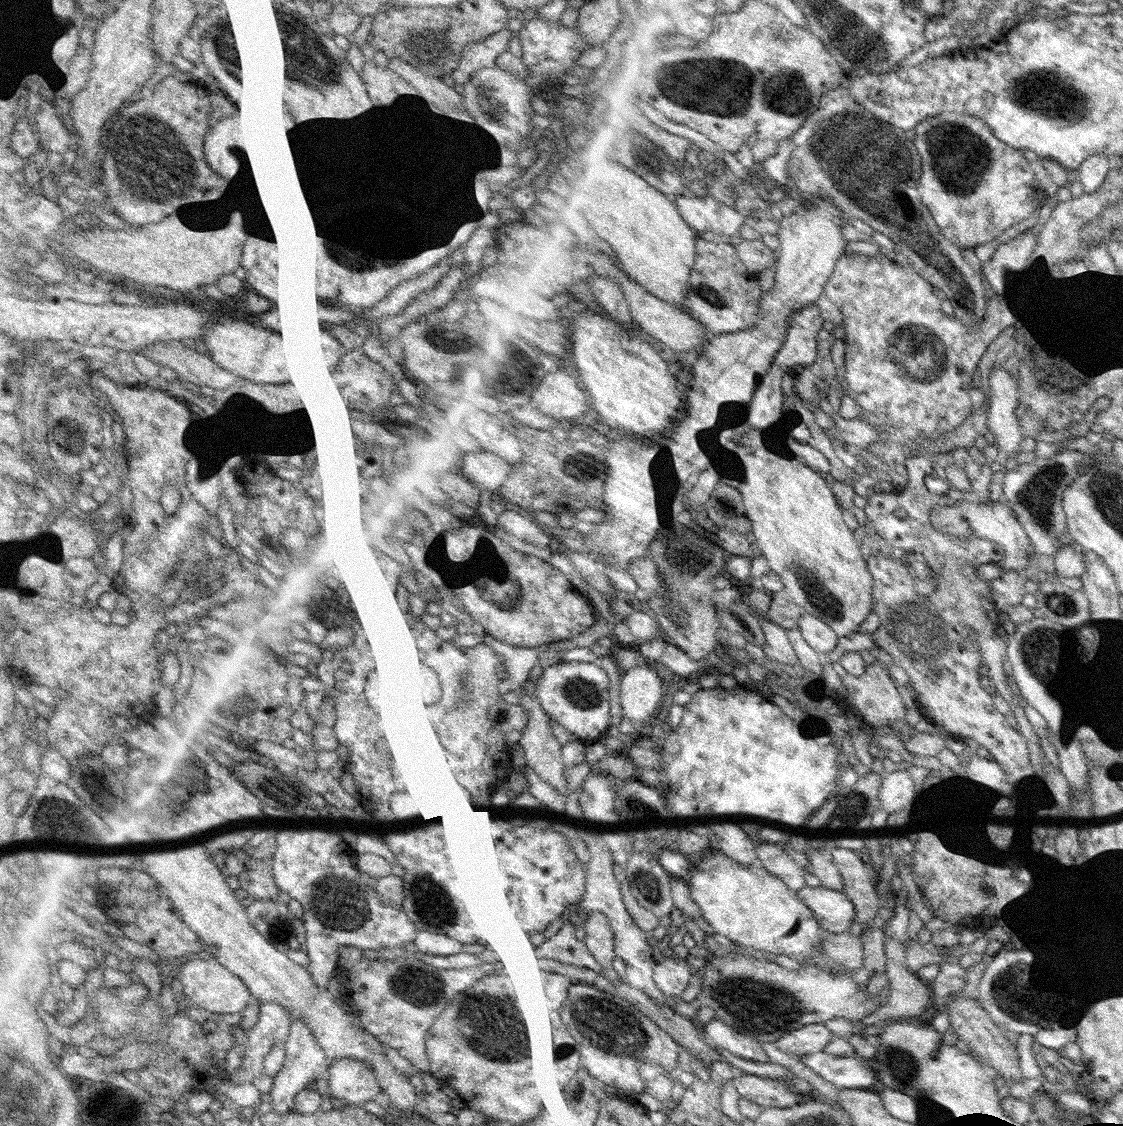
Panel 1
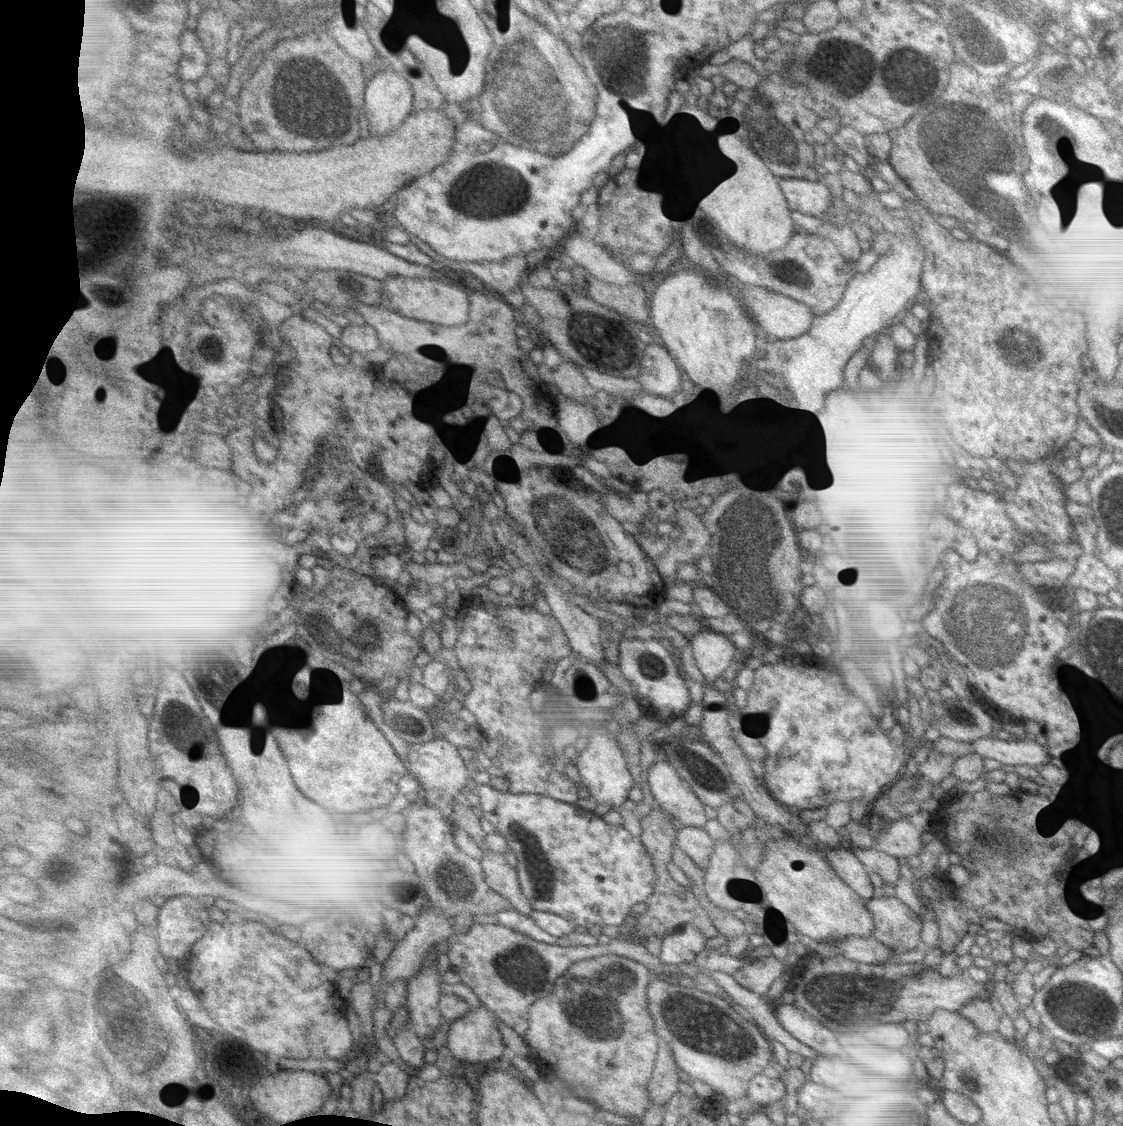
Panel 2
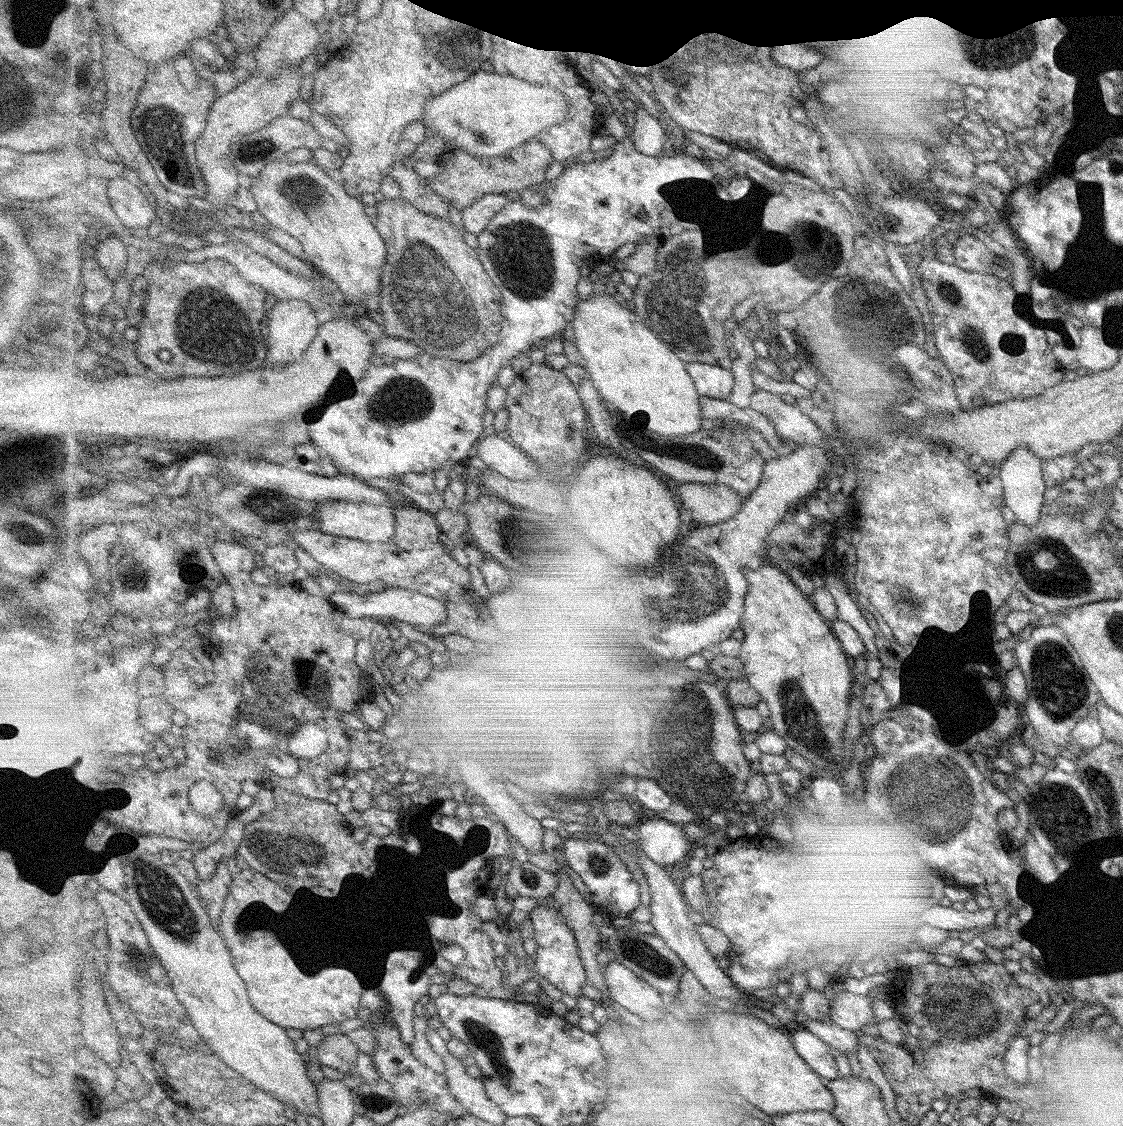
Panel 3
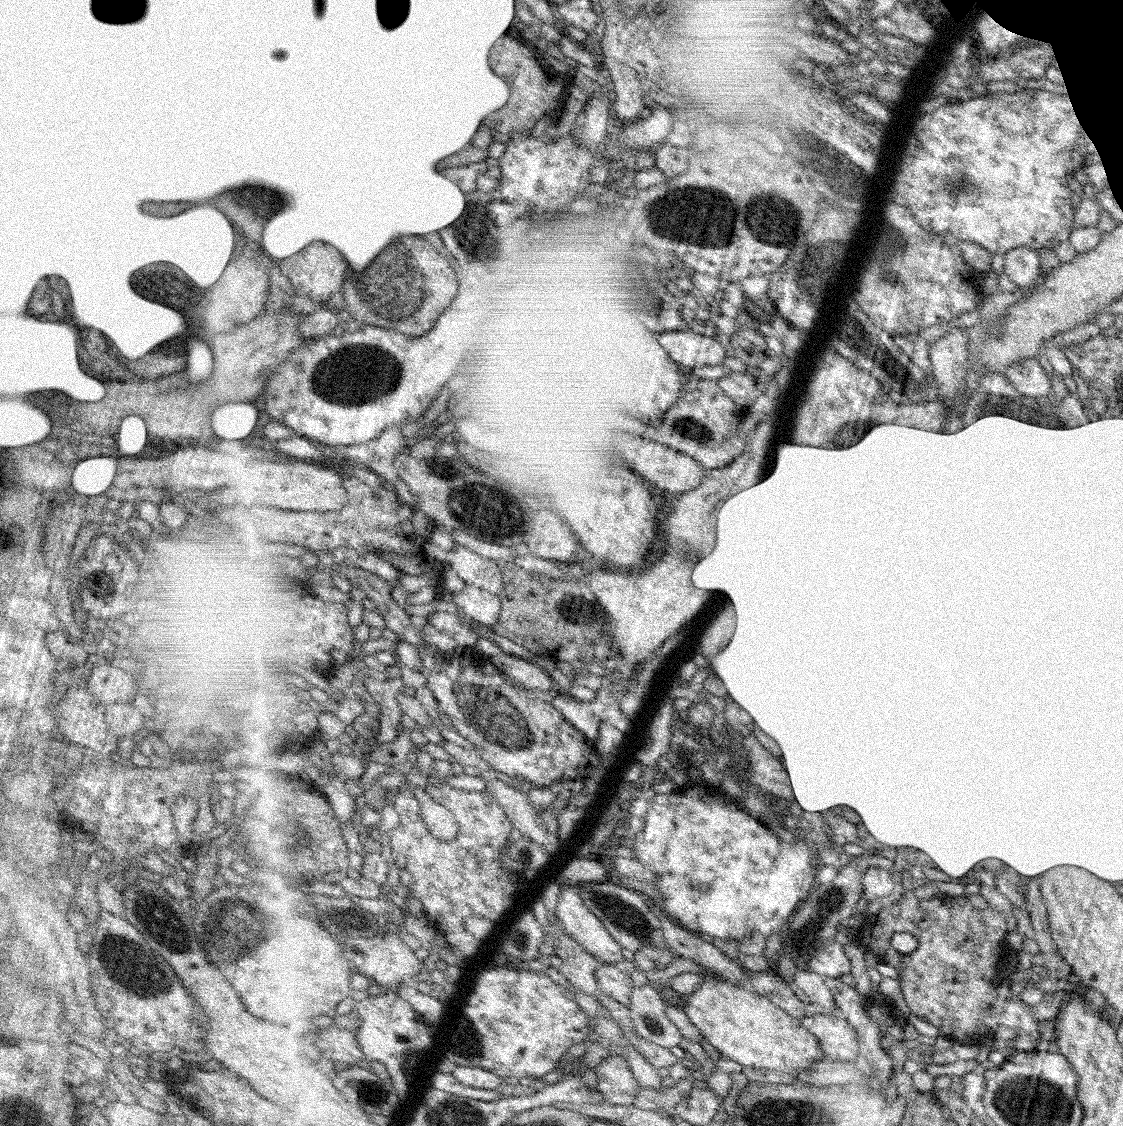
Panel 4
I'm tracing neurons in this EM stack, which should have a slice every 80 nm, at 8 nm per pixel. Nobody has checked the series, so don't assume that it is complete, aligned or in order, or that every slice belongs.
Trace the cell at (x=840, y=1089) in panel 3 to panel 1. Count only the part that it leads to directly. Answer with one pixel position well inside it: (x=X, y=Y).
(x=837, y=914)

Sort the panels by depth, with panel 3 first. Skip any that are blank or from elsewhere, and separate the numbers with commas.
3, 2, 4, 1

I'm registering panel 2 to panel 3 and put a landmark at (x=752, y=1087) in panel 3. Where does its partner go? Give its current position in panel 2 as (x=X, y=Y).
(x=785, y=901)

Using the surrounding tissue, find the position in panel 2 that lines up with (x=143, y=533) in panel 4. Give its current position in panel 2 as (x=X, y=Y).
(x=261, y=308)

